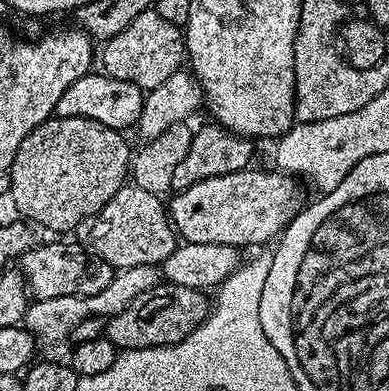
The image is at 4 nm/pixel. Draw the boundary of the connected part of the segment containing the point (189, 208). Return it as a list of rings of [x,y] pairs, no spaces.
[[[256,167],[240,169],[231,175],[203,179],[203,183],[195,183],[195,187],[174,192],[173,202],[170,200],[167,208],[178,238],[191,244],[229,244],[236,247],[272,242],[303,208],[301,189],[296,185],[298,182],[280,171],[272,172],[264,173]]]

